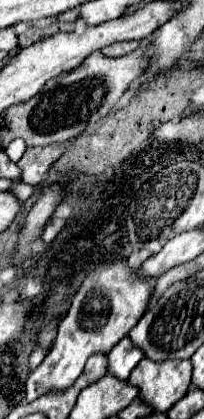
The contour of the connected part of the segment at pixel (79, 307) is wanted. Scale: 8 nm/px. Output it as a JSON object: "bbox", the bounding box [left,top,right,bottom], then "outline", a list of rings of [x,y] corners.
{"bbox":[25,259,153,401],"outline":[[[127,259],[101,261],[93,265],[83,285],[73,295],[67,315],[59,323],[55,345],[51,347],[45,361],[29,375],[25,383],[25,399],[35,401],[53,389],[71,387],[93,353],[107,353],[129,333],[139,317],[143,317],[151,297],[153,283],[149,279],[141,279],[139,273],[129,267]]]}

